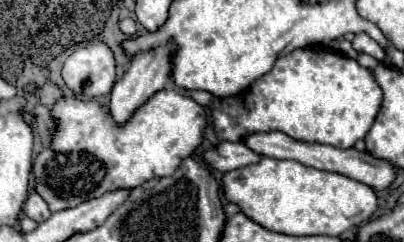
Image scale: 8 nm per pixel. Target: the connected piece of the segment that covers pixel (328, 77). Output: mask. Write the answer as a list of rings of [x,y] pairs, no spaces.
[[[312,46],[312,48],[298,48],[286,56],[280,56],[274,68],[258,78],[246,94],[218,98],[212,96],[212,124],[218,140],[238,142],[244,134],[250,132],[270,132],[280,130],[296,140],[304,142],[318,142],[328,144],[334,148],[352,148],[356,140],[364,138],[366,132],[372,128],[374,118],[382,106],[382,90],[374,80],[372,70],[362,68],[354,58],[348,58],[328,46]]]

